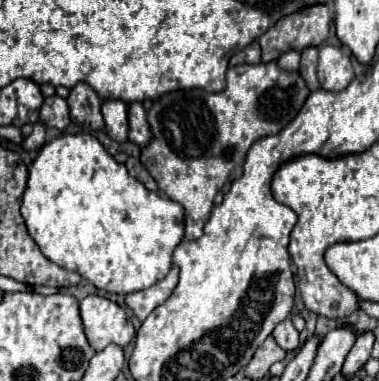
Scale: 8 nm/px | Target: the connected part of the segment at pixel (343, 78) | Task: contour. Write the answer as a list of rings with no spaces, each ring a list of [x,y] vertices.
[[[323,46],[319,48],[319,64],[317,64],[317,78],[323,90],[341,92],[349,86],[355,78],[351,58],[343,54],[337,46]]]

